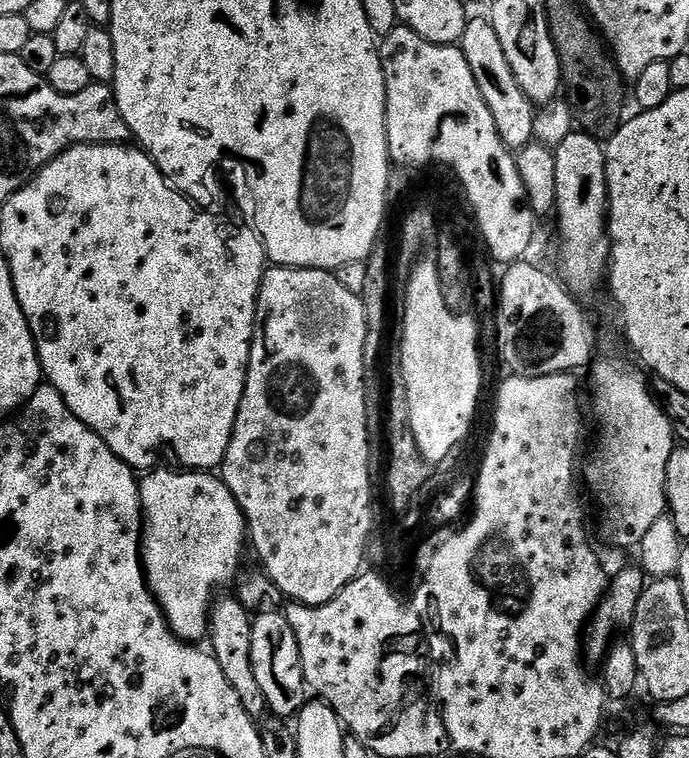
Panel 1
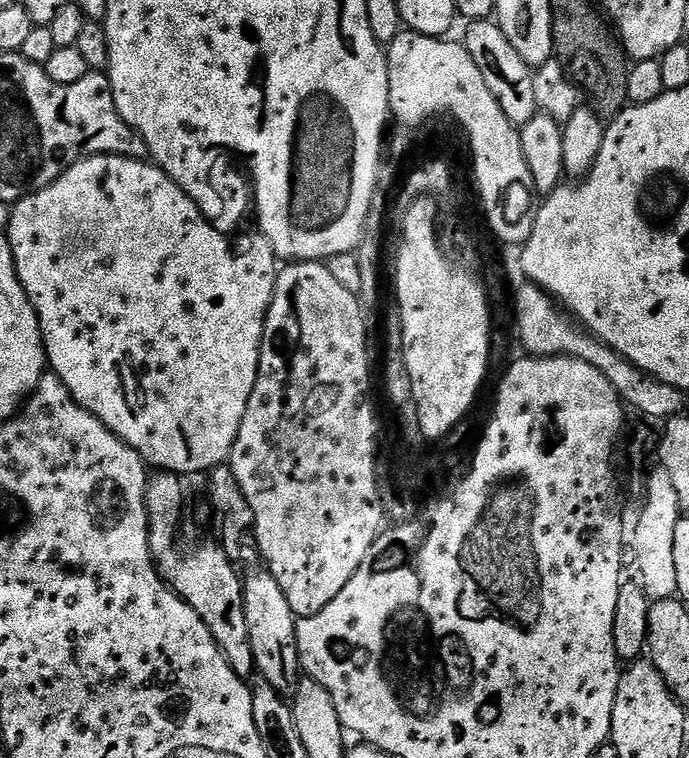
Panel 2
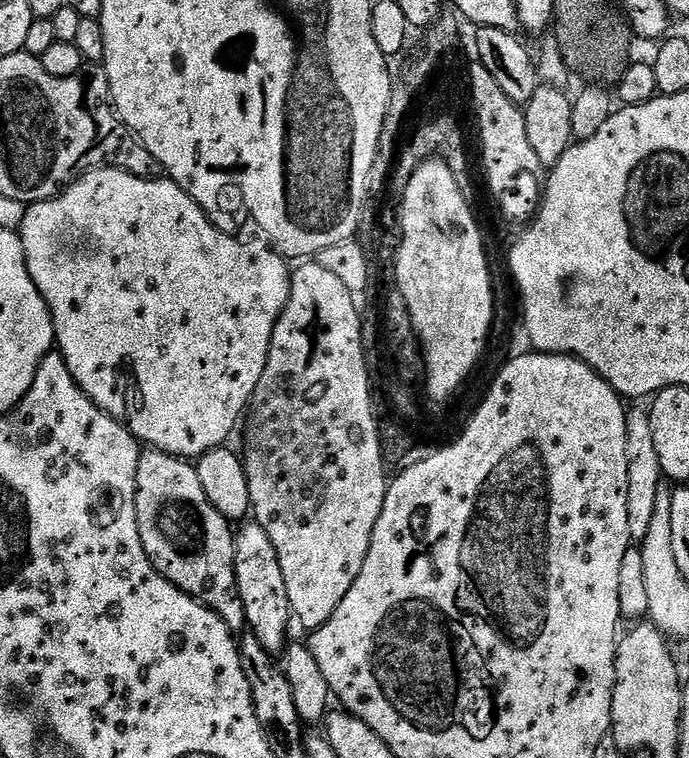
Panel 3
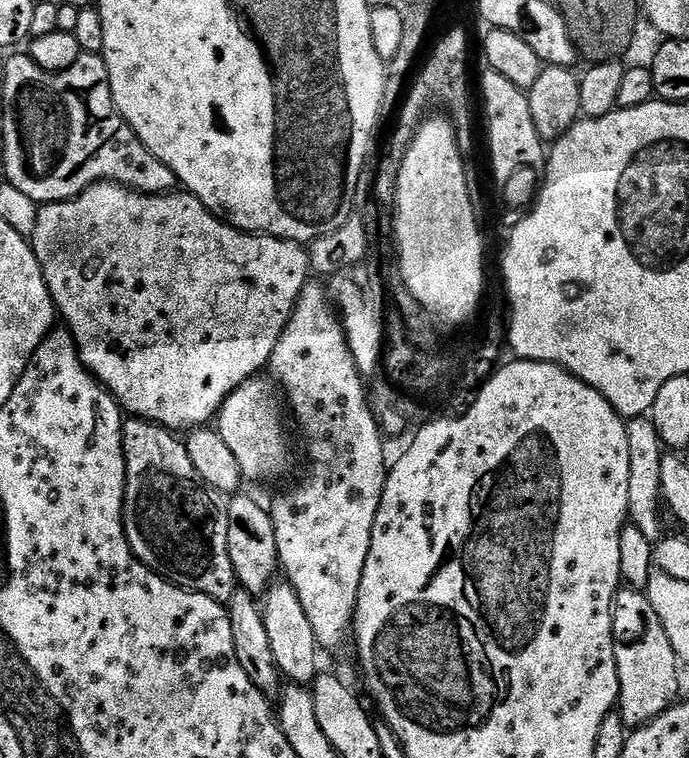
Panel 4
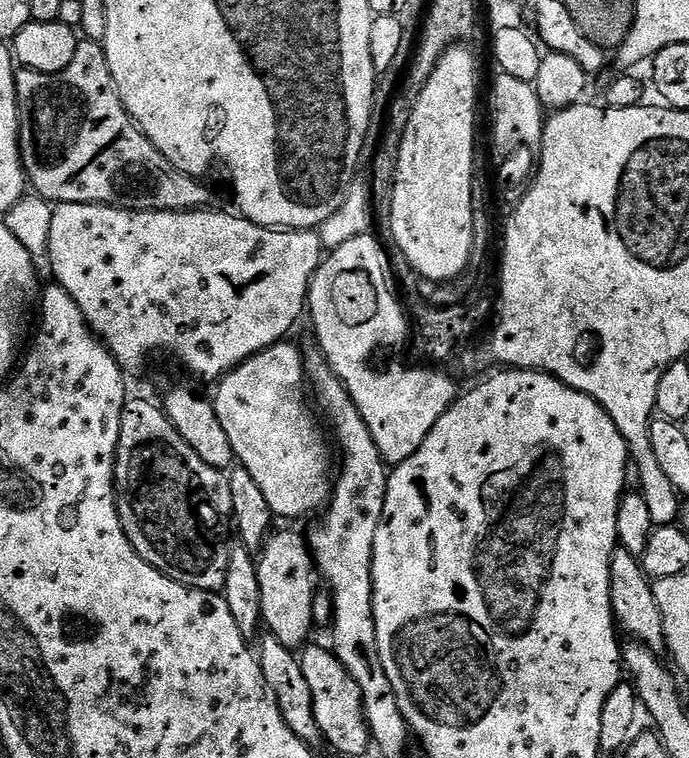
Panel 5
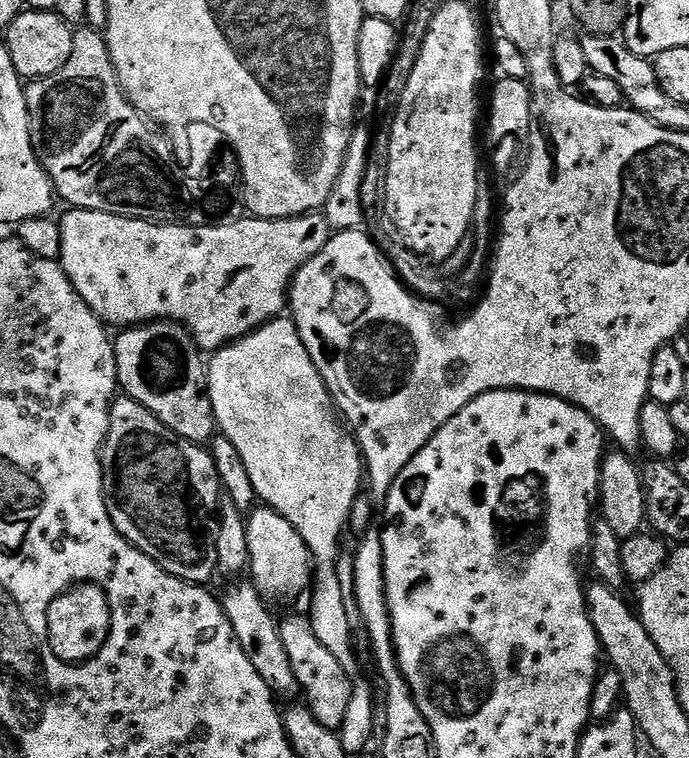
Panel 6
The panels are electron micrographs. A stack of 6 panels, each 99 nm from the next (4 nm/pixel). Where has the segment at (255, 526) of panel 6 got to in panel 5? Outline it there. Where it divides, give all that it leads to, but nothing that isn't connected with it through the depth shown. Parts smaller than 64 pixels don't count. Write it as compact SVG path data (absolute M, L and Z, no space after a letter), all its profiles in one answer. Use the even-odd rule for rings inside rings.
M278 532L275 534L271 533L266 539L259 551L257 560L256 560L256 572L257 572L257 580L259 586L259 604L260 604L260 617L263 625L266 627L268 626L269 630L267 630L277 641L284 645L286 648L291 648L293 650L299 649L302 645L307 643L307 636L311 630L314 628L314 621L313 621L313 598L316 595L316 589L312 586L312 559L309 551L301 544L298 544L297 540L288 532Z

